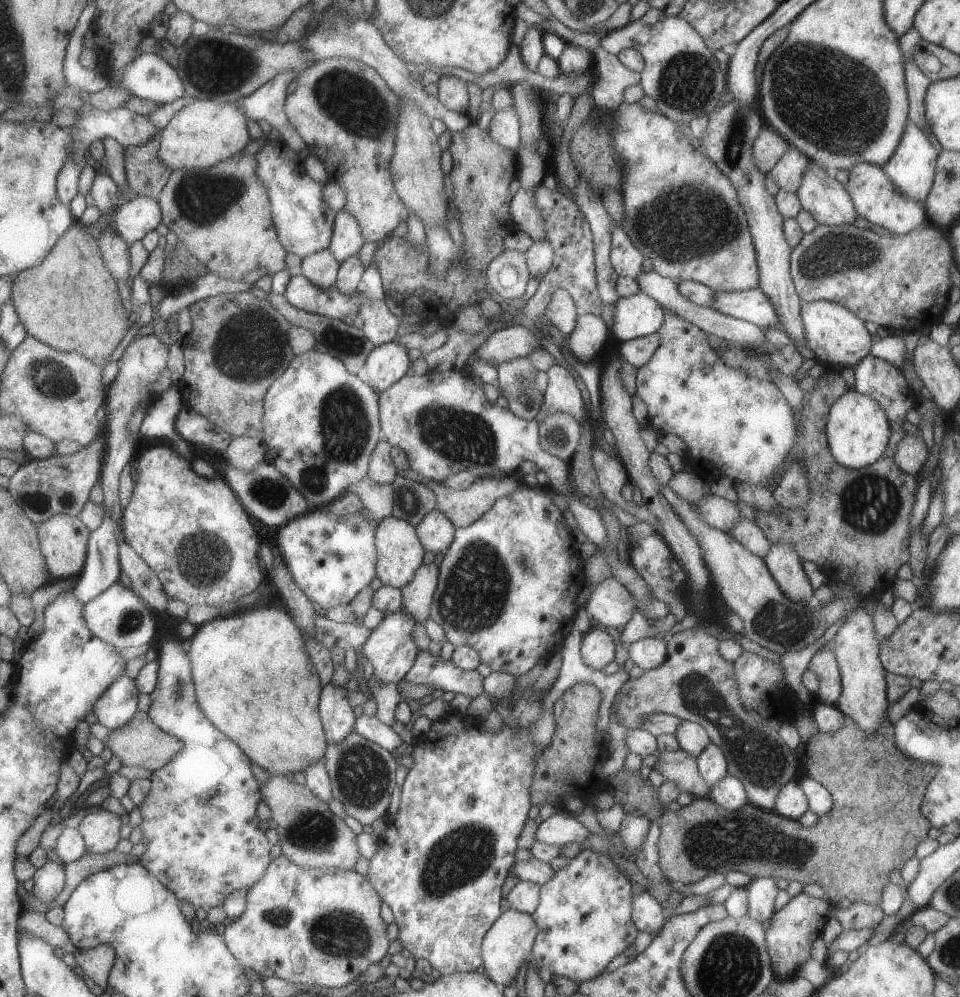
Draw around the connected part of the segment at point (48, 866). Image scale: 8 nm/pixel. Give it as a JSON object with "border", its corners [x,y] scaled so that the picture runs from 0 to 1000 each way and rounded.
{"border":[[[52,863],[43,871],[39,871],[34,883],[34,897],[45,906],[53,906],[61,895],[66,894],[68,879],[67,869]]]}

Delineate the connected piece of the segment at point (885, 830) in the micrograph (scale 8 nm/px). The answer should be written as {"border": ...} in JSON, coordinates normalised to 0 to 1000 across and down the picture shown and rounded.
{"border":[[[881,719],[878,722],[877,728],[870,735],[857,735],[856,733],[849,734],[836,748],[836,768],[839,768],[839,774],[844,780],[847,780],[852,786],[855,786],[868,800],[867,810],[852,819],[850,828],[846,830],[838,830],[831,823],[821,822],[816,818],[809,817],[805,813],[795,813],[794,811],[783,808],[780,804],[775,807],[768,815],[759,815],[755,813],[751,808],[748,808],[746,804],[742,804],[741,801],[733,799],[724,799],[721,804],[705,813],[693,812],[688,819],[686,828],[688,839],[683,846],[683,853],[685,856],[685,871],[688,875],[692,877],[695,884],[705,887],[709,885],[711,888],[725,886],[732,881],[740,878],[752,877],[756,878],[760,874],[769,874],[776,876],[783,882],[791,880],[802,880],[803,882],[819,882],[821,885],[828,884],[839,890],[843,887],[853,888],[857,894],[859,894],[859,901],[851,902],[842,899],[834,895],[830,899],[824,901],[816,911],[806,915],[801,923],[801,931],[797,933],[796,945],[798,946],[798,953],[804,968],[804,975],[806,976],[805,983],[809,984],[822,984],[828,981],[829,974],[845,960],[846,945],[854,940],[858,928],[866,921],[866,913],[868,909],[873,908],[875,901],[881,901],[886,906],[897,905],[904,906],[915,910],[918,904],[919,892],[922,887],[926,885],[925,878],[927,875],[932,875],[933,872],[939,872],[940,868],[952,859],[955,849],[960,842],[966,840],[966,836],[970,830],[970,826],[959,817],[958,807],[960,804],[961,796],[960,790],[965,790],[969,781],[974,777],[975,771],[969,765],[959,765],[945,758],[942,758],[932,749],[931,737],[928,724],[922,722],[916,731],[907,737],[899,737],[893,731],[893,728]]]}

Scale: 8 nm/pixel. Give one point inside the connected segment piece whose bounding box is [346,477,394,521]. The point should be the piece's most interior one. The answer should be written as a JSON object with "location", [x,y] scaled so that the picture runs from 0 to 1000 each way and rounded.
{"location":[394,501]}

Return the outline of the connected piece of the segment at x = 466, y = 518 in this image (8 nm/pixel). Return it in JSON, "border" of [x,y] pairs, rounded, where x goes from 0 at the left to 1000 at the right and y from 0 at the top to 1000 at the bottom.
{"border":[[[427,469],[424,471],[414,473],[416,477],[420,477],[423,481],[434,482],[451,493],[454,498],[453,511],[459,514],[470,526],[473,531],[483,530],[491,527],[495,522],[498,522],[521,498],[534,494],[540,488],[539,483],[534,481],[532,476],[522,476],[521,478],[506,478],[495,481],[491,487],[483,491],[469,491],[463,489],[457,484],[441,478]]]}

